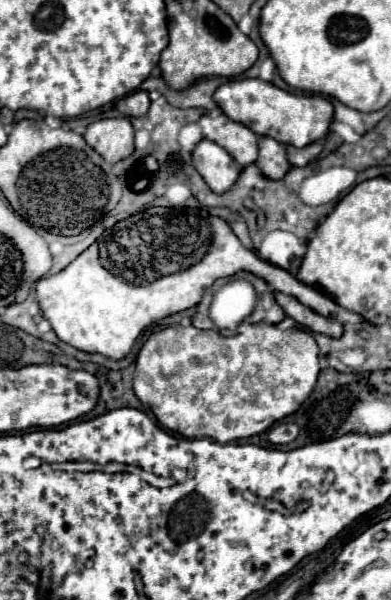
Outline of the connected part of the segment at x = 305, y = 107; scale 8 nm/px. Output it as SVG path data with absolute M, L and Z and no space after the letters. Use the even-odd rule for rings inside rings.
M259 78L229 80L213 92L213 100L223 110L223 114L233 122L247 126L259 136L271 136L283 144L291 144L297 148L325 138L329 134L329 124L333 120L333 106L325 98L291 94Z

